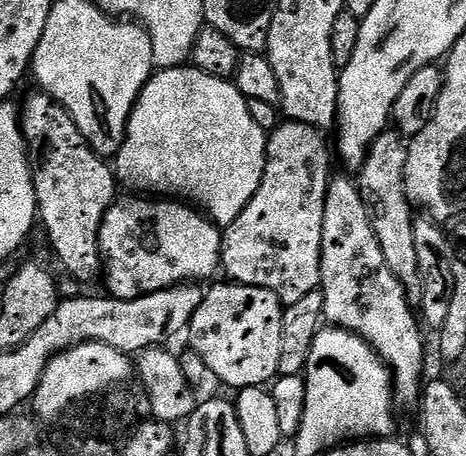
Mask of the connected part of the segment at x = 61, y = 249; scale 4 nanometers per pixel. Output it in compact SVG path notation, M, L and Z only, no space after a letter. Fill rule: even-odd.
M44 91L34 92L20 104L19 114L31 156L31 195L40 226L45 226L45 235L71 278L81 283L98 282L103 275L97 253L99 229L107 209L118 198L119 180L114 168L93 151L67 109Z

